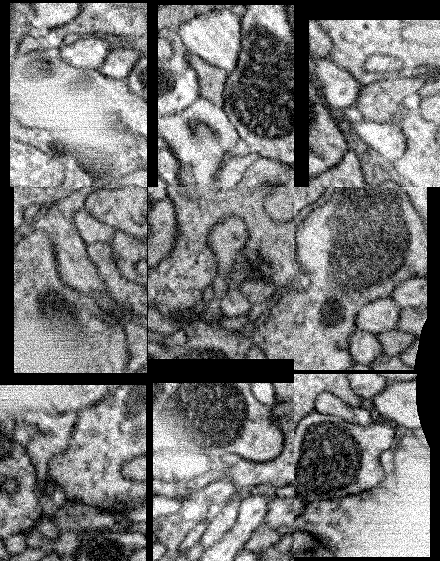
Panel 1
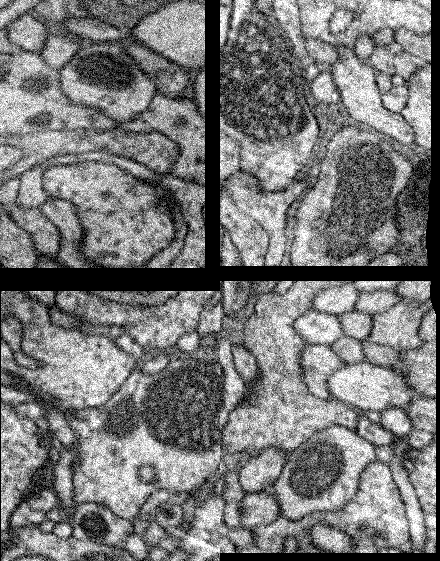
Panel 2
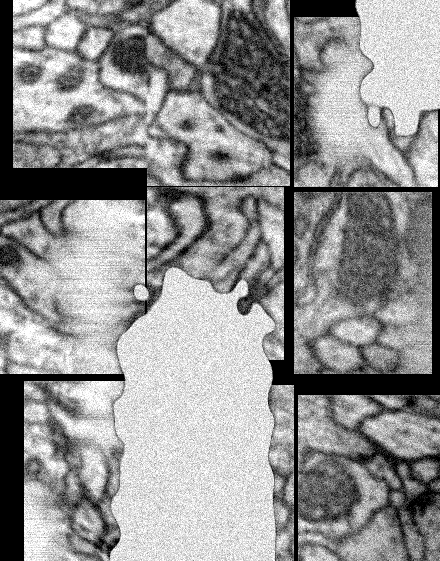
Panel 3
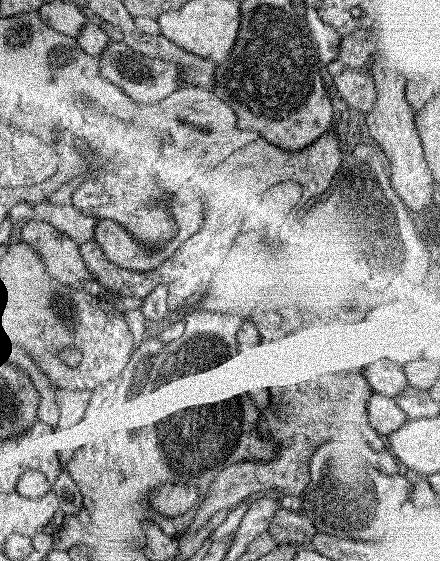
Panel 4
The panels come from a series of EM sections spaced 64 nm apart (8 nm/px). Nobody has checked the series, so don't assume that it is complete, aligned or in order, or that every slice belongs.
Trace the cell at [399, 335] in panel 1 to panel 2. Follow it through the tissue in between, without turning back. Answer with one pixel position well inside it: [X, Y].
[355, 324]

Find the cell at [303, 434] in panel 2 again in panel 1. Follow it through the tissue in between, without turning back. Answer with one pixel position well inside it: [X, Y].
[370, 236]

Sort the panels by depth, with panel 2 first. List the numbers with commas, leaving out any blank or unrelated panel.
2, 3, 4, 1

